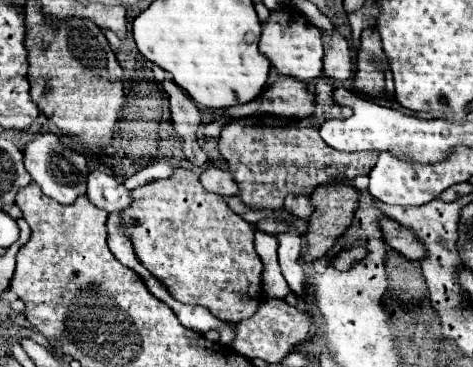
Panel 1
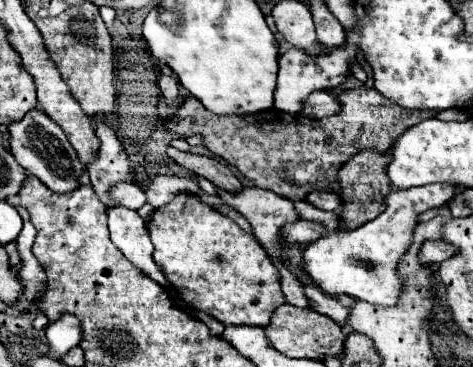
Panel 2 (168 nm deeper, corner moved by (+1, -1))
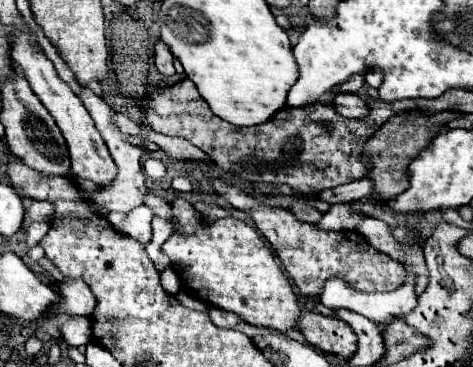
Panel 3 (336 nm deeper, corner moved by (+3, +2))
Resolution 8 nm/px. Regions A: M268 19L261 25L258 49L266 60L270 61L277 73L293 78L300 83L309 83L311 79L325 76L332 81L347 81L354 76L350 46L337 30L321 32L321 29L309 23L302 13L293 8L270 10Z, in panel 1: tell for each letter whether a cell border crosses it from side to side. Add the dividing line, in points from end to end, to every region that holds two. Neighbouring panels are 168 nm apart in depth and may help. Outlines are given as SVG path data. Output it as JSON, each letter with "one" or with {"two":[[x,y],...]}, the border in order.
{"A":{"two":[[323,32],[323,54],[322,75]]}}

